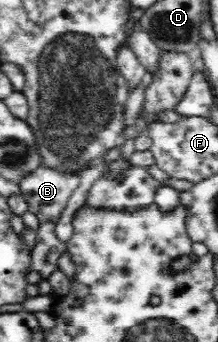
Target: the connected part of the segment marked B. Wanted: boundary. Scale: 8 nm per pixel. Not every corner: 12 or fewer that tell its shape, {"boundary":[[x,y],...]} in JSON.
{"boundary":[[41,167],[20,186],[29,212],[58,221],[80,171]]}

